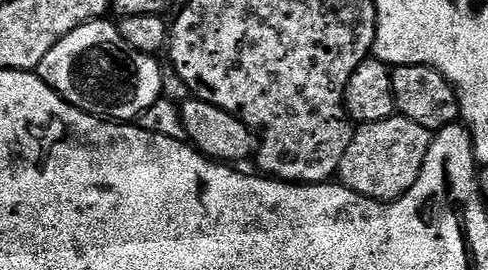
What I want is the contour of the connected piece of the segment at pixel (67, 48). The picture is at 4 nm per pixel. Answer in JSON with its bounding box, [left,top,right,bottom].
[36,18,164,122]

